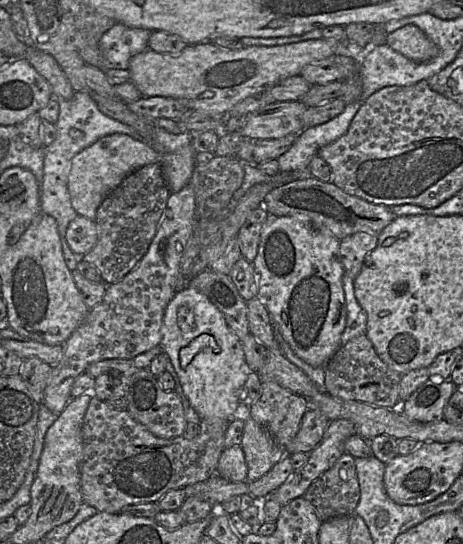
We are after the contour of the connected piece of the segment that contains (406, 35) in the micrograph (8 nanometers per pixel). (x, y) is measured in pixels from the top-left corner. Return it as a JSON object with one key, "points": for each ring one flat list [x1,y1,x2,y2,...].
{"points":[[412,24,387,34,385,44,415,62,429,61,439,53,437,45]]}

